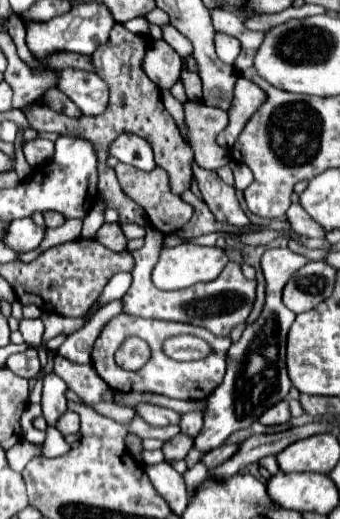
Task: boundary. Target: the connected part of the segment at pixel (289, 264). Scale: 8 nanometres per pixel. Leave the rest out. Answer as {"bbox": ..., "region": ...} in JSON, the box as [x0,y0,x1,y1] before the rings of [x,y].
{"bbox":[194,247,310,453],"region":[[[288,247],[268,249],[262,255],[262,271],[268,283],[264,311],[256,323],[246,325],[240,341],[232,343],[232,347],[228,349],[228,371],[222,385],[206,399],[208,411],[204,415],[204,427],[200,435],[194,439],[194,449],[208,453],[220,447],[230,433],[248,427],[260,417],[260,413],[288,397],[288,389],[292,383],[286,373],[286,335],[288,327],[296,319],[296,313],[282,303],[282,289],[286,281],[306,263],[310,263],[308,257],[298,255]]]}

